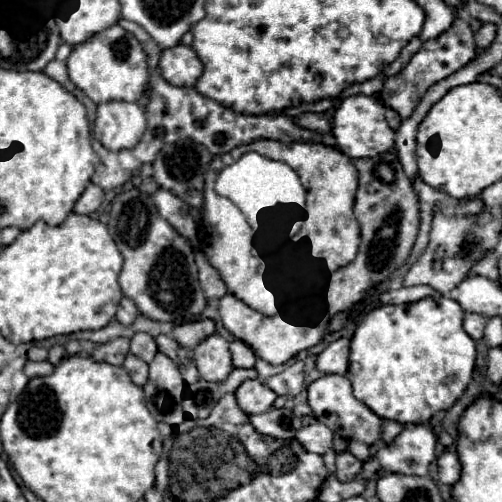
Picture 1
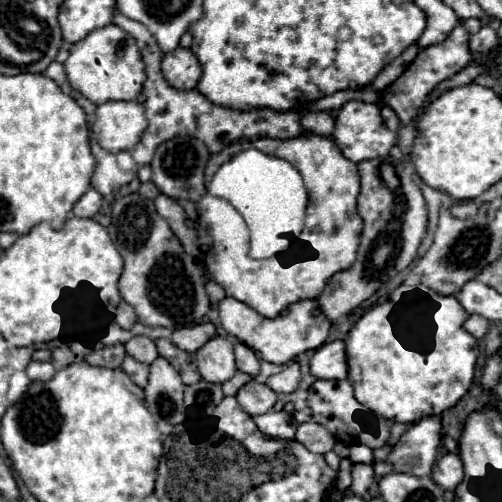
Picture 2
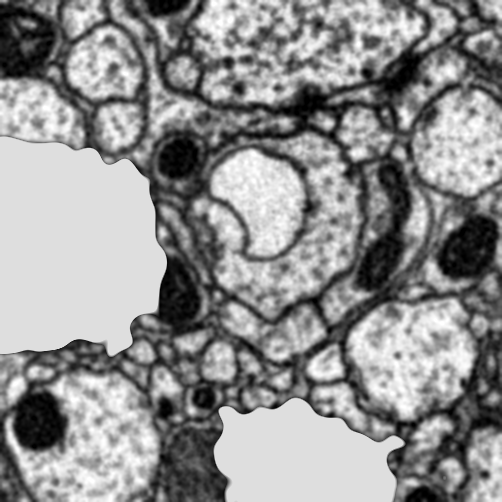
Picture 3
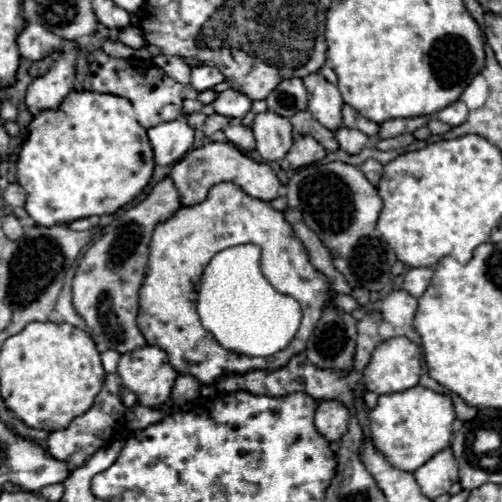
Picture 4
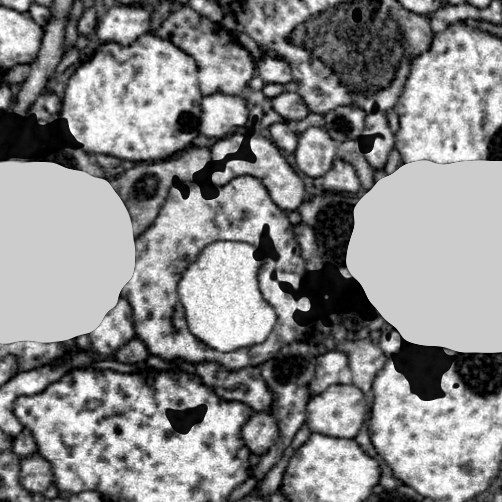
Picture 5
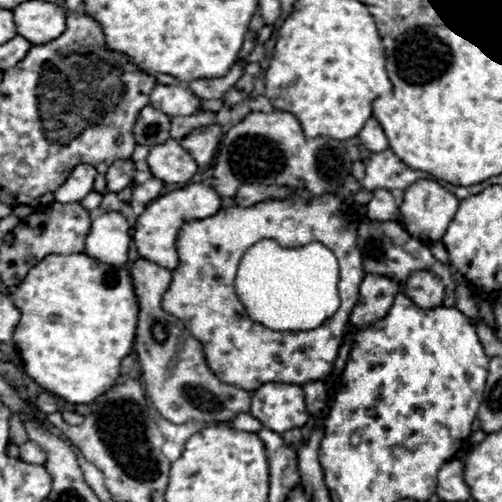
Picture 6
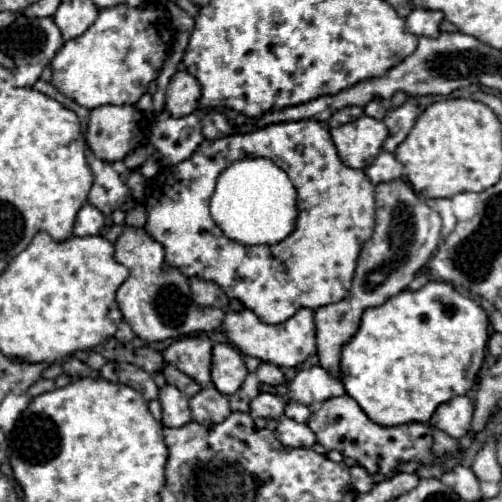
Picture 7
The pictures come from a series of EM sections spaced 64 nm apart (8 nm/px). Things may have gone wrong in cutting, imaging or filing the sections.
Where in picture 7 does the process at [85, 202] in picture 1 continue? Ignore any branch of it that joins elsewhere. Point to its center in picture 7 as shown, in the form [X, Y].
[89, 222]

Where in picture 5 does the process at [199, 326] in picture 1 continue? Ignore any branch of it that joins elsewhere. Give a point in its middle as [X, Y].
[341, 177]

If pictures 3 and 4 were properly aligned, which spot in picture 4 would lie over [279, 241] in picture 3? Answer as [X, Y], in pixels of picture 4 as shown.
[224, 263]

